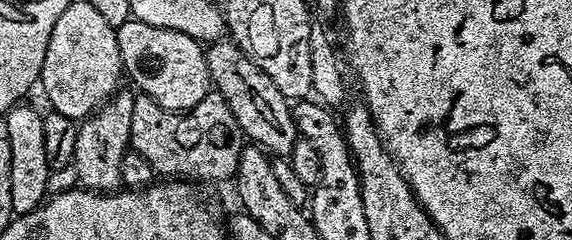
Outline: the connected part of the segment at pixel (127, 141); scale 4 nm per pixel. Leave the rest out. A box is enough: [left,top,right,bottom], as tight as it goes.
[73,89,136,193]

